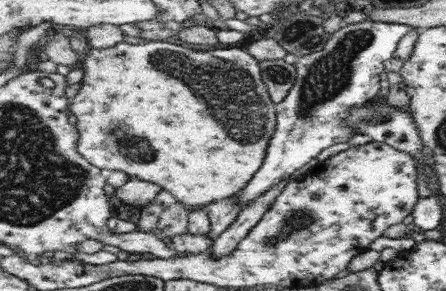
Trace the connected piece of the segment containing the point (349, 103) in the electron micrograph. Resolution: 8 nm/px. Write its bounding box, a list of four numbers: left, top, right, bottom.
[238,20,415,209]

